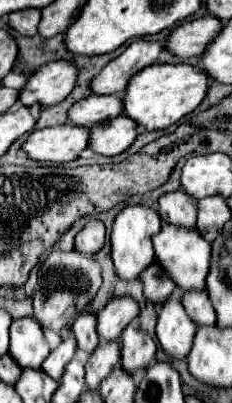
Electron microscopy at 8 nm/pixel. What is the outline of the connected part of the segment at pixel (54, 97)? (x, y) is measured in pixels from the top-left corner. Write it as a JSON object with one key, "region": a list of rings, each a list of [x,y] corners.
{"region":[[[53,61],[39,67],[25,87],[21,89],[19,101],[27,107],[39,103],[41,107],[51,107],[61,103],[77,85],[79,67],[73,61]]]}

